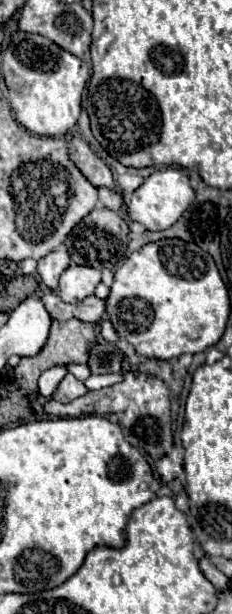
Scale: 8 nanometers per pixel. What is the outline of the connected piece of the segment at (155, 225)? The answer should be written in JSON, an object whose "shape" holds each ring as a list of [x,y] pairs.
{"shape":[[[164,168],[152,172],[130,196],[128,204],[128,218],[142,224],[146,230],[166,230],[170,228],[190,206],[194,200],[194,190],[188,182],[188,176],[176,168]]]}

